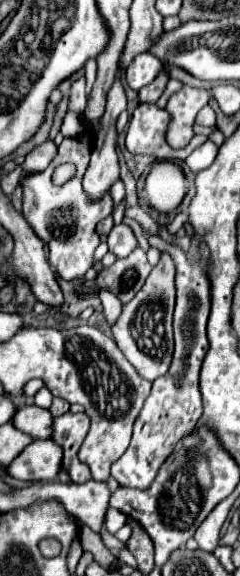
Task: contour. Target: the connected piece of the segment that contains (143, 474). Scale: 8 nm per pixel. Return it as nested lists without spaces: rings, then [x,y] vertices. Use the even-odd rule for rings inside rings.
[[[151,235],[149,243],[151,247],[157,247],[159,251],[169,253],[177,265],[177,275],[175,275],[177,305],[175,305],[175,317],[173,317],[175,351],[173,351],[171,367],[167,375],[161,375],[159,379],[153,381],[151,395],[147,397],[133,425],[131,445],[121,455],[121,459],[115,461],[111,467],[111,475],[117,479],[117,483],[131,489],[151,487],[159,467],[167,461],[167,455],[171,455],[175,445],[195,429],[195,423],[203,411],[201,391],[199,391],[199,369],[209,349],[209,341],[205,333],[207,317],[209,317],[209,279],[203,271],[203,265],[189,263],[185,251],[165,243],[157,235]]]

